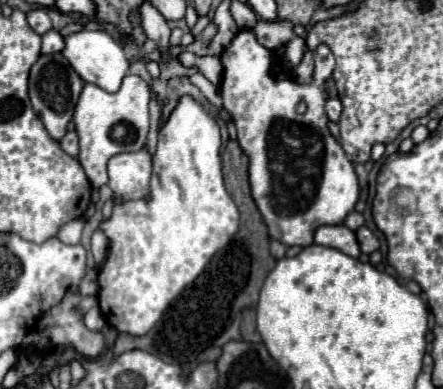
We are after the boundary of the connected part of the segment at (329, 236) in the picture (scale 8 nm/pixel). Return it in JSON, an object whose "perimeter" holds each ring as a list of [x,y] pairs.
{"perimeter":[[[344,224],[320,226],[314,234],[314,242],[320,244],[320,246],[330,246],[330,248],[342,250],[344,254],[348,254],[352,258],[360,256],[360,246],[358,246],[356,234]]]}

